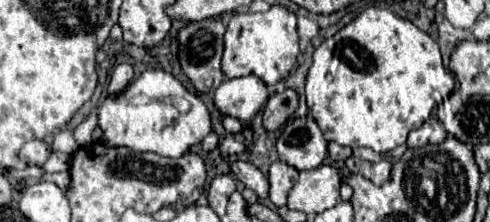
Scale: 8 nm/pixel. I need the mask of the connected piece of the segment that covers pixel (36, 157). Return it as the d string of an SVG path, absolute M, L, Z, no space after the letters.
M30 140L22 146L18 156L28 166L42 166L50 158L50 154L52 154L52 150L42 140Z

